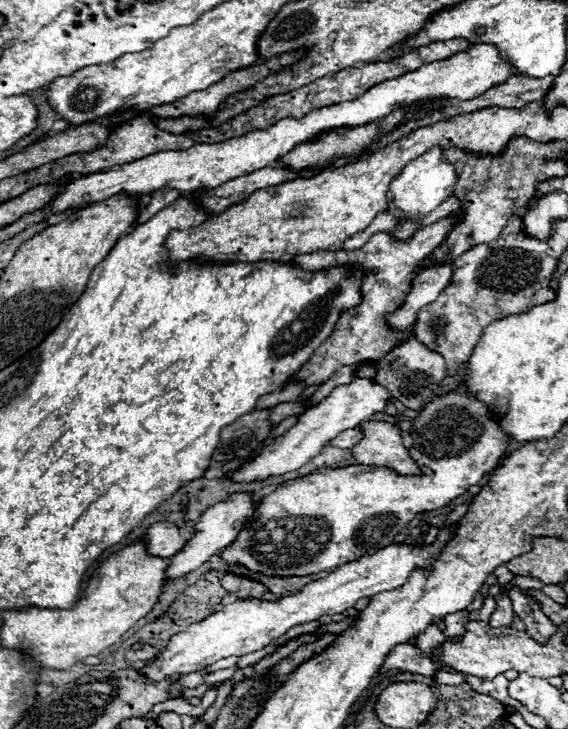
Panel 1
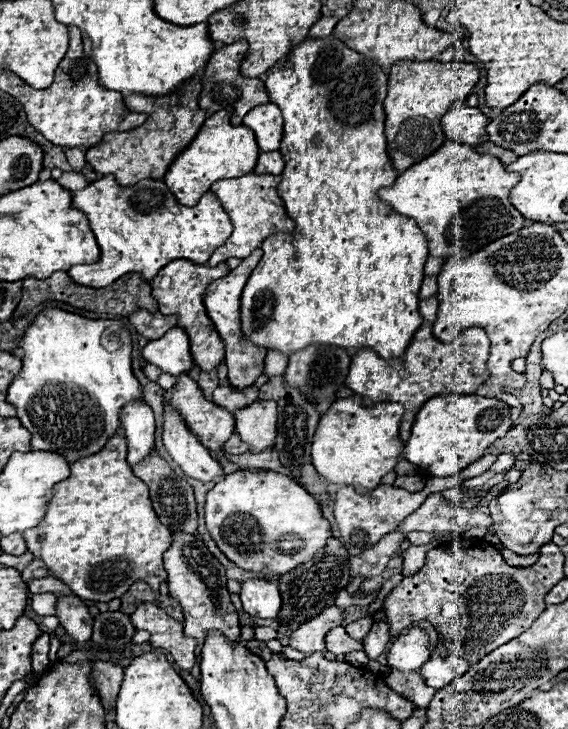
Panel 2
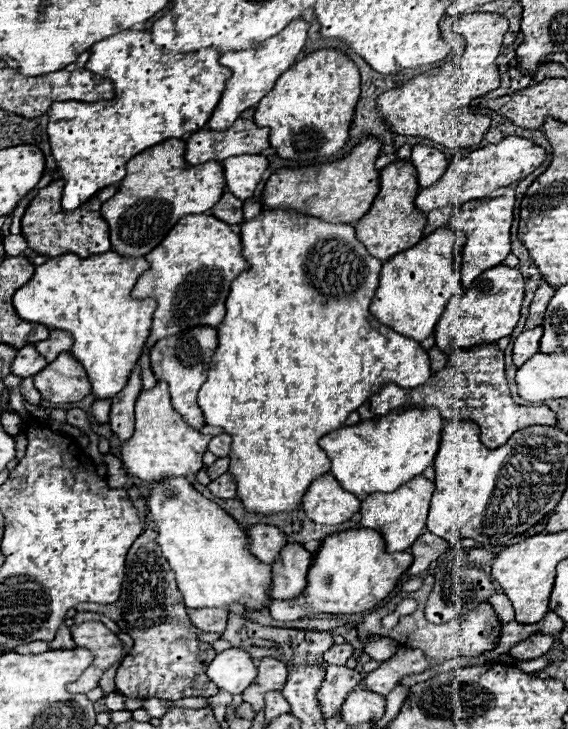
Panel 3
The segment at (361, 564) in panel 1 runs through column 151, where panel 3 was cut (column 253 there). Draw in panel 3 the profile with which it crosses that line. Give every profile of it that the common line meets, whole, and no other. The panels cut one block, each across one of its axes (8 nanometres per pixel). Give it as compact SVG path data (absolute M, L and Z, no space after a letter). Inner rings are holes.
M224 650L220 652L206 670L210 682L214 682L220 690L230 692L232 696L242 694L256 678L254 660L244 650Z

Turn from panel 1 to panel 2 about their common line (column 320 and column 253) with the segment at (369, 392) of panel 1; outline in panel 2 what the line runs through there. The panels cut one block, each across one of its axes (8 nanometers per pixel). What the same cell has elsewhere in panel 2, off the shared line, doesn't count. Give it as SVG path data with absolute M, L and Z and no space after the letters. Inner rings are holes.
M254 400L236 412L236 432L242 442L250 444L252 452L266 450L276 438L276 402L274 400Z

